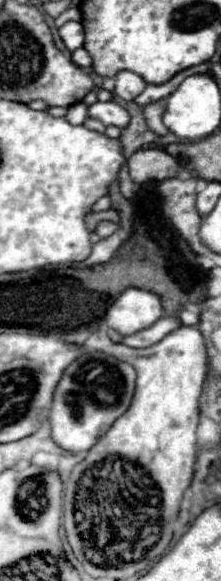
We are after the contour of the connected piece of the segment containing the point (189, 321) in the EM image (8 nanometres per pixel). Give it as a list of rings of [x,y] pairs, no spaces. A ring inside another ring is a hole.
[[[185,308],[185,310],[181,310],[181,312],[177,314],[177,320],[179,320],[181,324],[185,324],[185,326],[193,326],[193,324],[199,322],[199,312],[197,312],[195,308]]]

